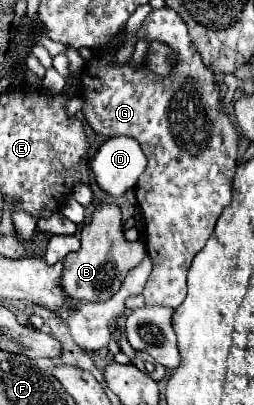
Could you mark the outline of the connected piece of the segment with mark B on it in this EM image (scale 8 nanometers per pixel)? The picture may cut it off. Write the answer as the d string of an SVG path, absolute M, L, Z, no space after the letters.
M99 203L89 219L83 223L81 231L81 249L69 253L63 261L65 271L61 275L61 285L67 295L77 301L105 301L121 287L129 269L133 269L141 259L147 257L147 249L141 241L127 241L123 237L121 225L121 207L115 203Z

